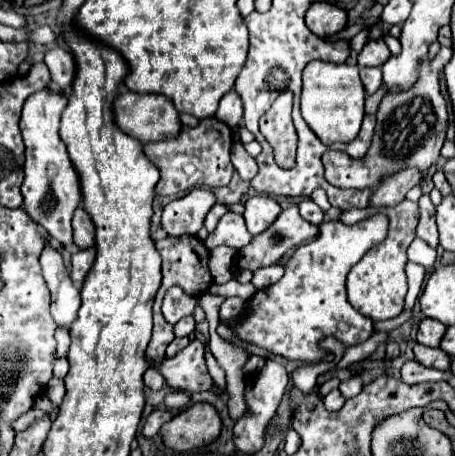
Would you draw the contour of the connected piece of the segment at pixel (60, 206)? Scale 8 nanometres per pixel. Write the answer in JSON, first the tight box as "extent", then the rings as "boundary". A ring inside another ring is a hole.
{"extent":[20,89,82,245],"boundary":[[[40,89],[38,93],[32,93],[22,109],[20,119],[20,131],[26,145],[26,163],[24,163],[24,183],[22,183],[22,195],[24,205],[22,209],[38,223],[42,225],[56,241],[62,245],[74,245],[74,233],[72,233],[72,213],[82,201],[82,189],[80,189],[80,177],[74,169],[66,145],[60,141],[60,115],[66,109],[68,99],[62,97],[60,91],[52,89]]]}

